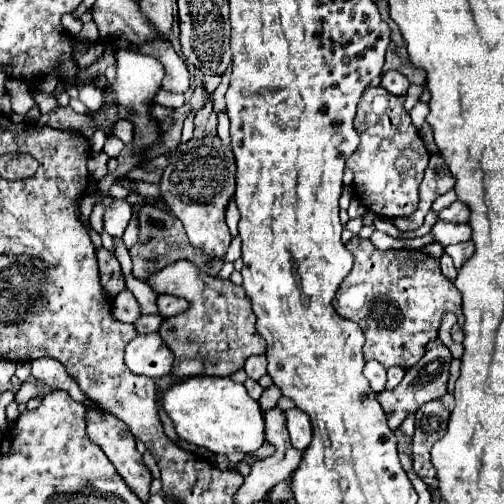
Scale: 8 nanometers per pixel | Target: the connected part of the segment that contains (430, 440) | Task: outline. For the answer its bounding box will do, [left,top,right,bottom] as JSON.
[413,400,449,478]

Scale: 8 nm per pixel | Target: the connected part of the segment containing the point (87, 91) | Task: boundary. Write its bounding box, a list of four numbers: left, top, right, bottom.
[77,82,104,112]

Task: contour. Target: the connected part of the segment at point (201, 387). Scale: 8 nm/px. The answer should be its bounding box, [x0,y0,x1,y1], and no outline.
[161,376,265,454]

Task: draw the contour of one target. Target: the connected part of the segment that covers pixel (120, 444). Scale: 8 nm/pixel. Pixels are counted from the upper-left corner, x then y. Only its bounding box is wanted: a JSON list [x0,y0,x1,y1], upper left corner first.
[85,404,151,502]

